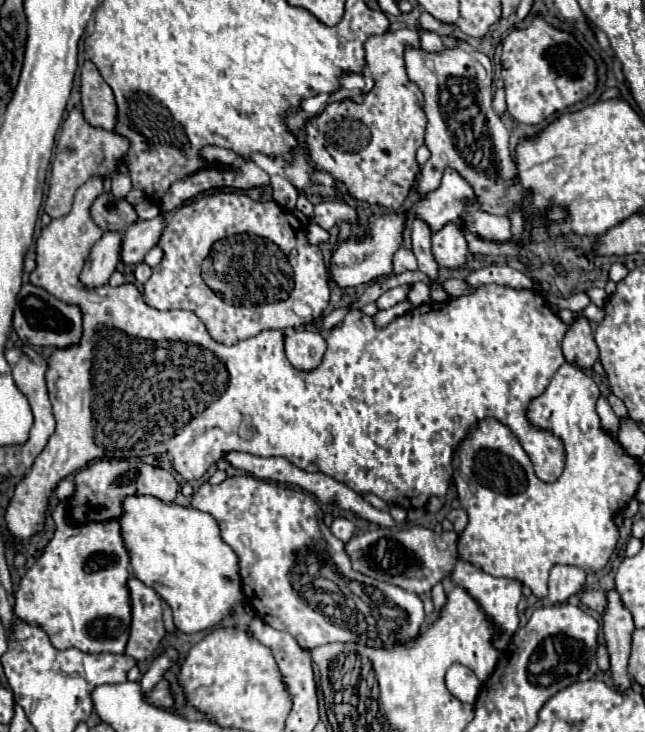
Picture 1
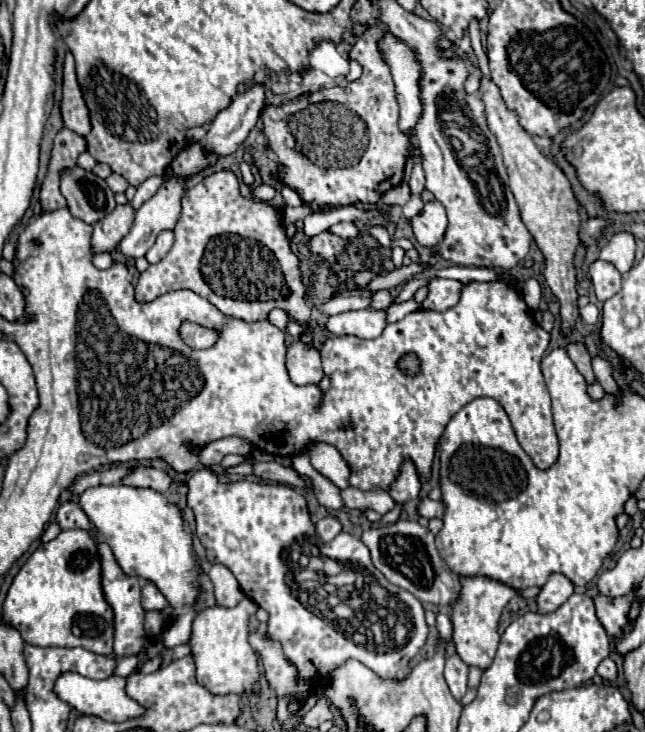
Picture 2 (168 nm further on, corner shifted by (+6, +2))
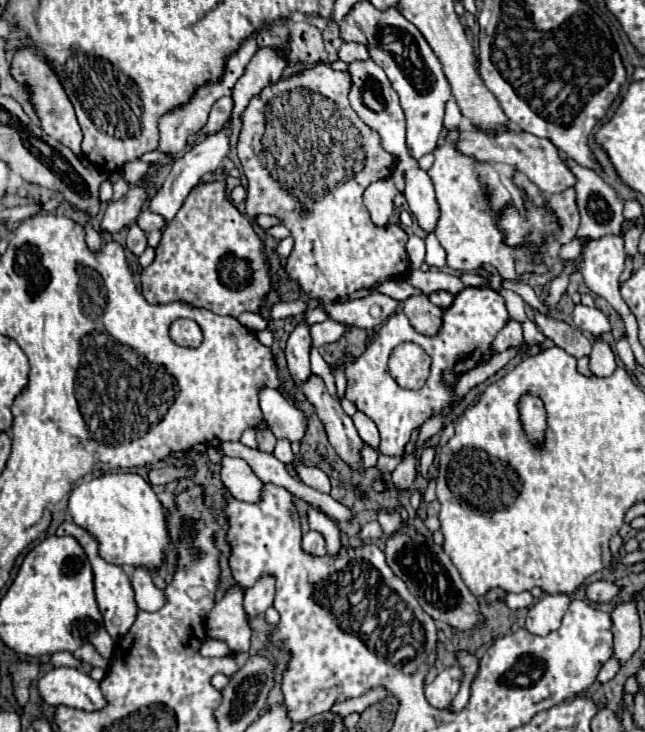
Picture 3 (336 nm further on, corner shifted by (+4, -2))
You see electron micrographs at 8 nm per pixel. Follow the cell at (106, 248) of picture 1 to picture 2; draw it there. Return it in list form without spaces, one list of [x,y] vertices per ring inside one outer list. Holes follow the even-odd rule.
[[[130,203],[124,205],[116,205],[116,209],[112,213],[108,213],[108,217],[96,221],[94,227],[94,235],[92,235],[92,251],[112,251],[120,239],[130,231],[134,221],[134,209]]]

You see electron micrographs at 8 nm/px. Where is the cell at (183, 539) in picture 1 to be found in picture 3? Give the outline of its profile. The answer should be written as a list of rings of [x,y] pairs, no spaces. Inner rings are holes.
[[[116,473],[94,477],[72,489],[68,501],[72,521],[92,533],[100,545],[100,555],[112,565],[132,565],[156,571],[162,567],[166,547],[170,545],[166,509],[150,483],[134,473]]]

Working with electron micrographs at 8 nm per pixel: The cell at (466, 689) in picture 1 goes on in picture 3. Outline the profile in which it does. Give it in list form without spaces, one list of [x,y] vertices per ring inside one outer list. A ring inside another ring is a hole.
[[[454,665],[450,669],[444,669],[430,685],[426,685],[428,703],[436,709],[448,709],[460,689],[460,679],[462,679],[460,667]]]

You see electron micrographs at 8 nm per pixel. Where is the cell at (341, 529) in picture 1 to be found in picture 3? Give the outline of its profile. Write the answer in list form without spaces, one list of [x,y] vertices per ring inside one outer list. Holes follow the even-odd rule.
[[[308,531],[304,537],[302,537],[302,547],[304,551],[312,553],[312,555],[326,555],[326,539],[322,533],[318,531]]]

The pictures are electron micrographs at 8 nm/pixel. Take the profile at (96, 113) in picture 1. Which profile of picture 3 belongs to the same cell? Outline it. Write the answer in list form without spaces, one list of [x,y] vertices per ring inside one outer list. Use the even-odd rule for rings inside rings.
[[[22,49],[14,55],[12,61],[12,75],[16,81],[20,81],[22,85],[28,85],[32,89],[32,103],[38,111],[38,117],[42,121],[42,129],[54,137],[56,141],[62,141],[70,151],[74,151],[76,155],[80,155],[80,143],[82,143],[82,129],[78,125],[76,113],[74,113],[74,105],[68,99],[56,71],[52,71],[52,67],[48,65],[46,57],[40,55],[38,51],[34,53],[32,49]]]

